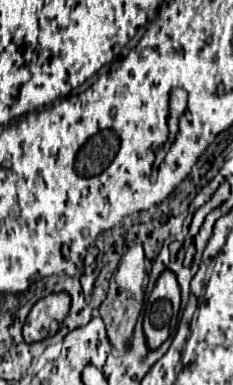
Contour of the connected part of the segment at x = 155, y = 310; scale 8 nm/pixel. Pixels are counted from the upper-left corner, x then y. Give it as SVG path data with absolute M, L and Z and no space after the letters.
M166 269L156 281L144 313L144 333L148 339L148 347L156 349L166 337L178 327L178 313L180 313L180 285L176 275Z

